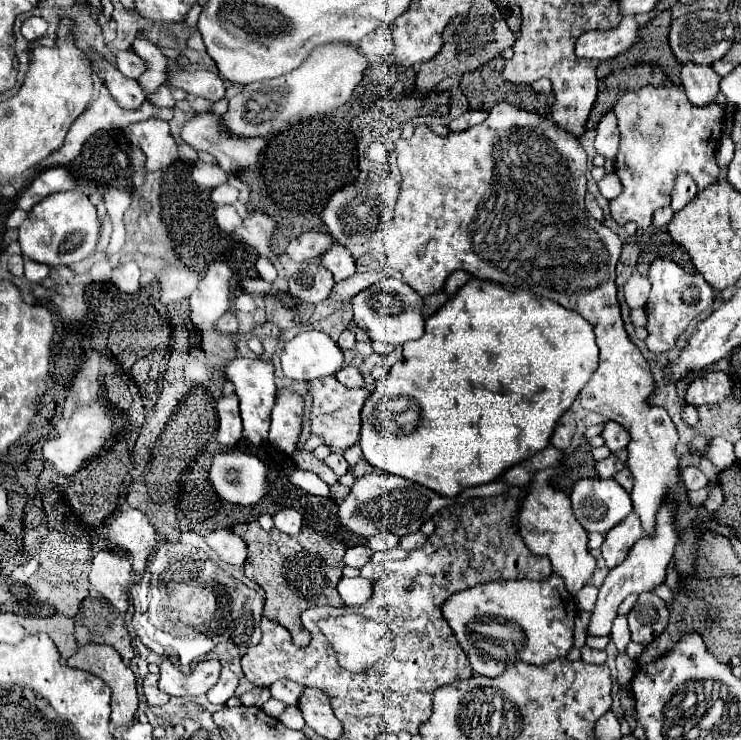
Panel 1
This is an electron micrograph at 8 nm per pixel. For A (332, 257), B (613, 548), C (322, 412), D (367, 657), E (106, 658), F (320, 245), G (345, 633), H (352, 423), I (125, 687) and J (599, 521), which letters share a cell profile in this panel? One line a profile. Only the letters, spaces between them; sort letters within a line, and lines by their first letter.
A
B
C H
D G
E I
F
J

